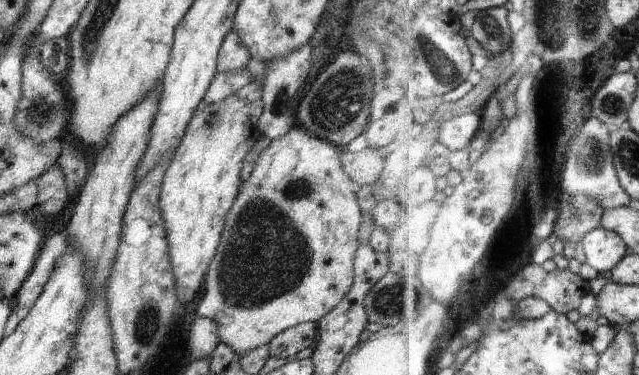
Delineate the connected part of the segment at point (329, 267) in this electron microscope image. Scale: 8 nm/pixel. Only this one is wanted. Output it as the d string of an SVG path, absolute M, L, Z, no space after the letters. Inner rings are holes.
M295 126L278 140L270 141L258 156L248 181L241 184L239 193L227 212L216 254L206 271L203 280L204 297L199 302L197 310L198 317L208 317L218 325L217 333L220 342L226 343L226 346L229 346L238 356L241 357L249 350L267 345L271 338L290 327L307 322L318 322L348 294L354 278L353 260L359 247L358 228L365 215L361 212L357 196L352 190L352 181L342 168L340 162L342 153L341 148L331 142L312 136L306 129Z

